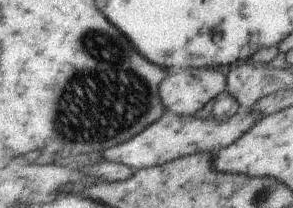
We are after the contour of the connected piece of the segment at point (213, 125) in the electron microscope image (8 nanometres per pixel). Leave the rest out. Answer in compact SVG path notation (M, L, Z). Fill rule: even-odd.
M239 108L236 113L224 120L204 120L192 115L180 116L166 111L160 120L156 120L154 124L142 130L140 134L136 134L134 138L130 138L128 142L102 152L102 158L112 162L122 162L130 168L145 169L196 153L215 154L225 146L236 142L236 139L248 132L258 119L262 120L262 116L250 108Z

